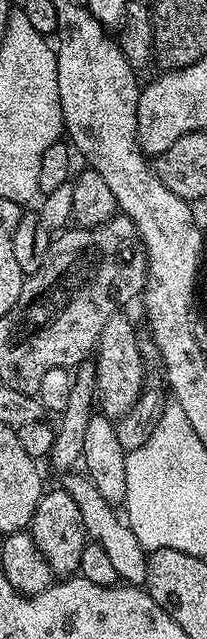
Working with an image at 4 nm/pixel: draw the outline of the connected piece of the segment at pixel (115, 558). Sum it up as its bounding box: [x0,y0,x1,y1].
[62,471,149,586]

